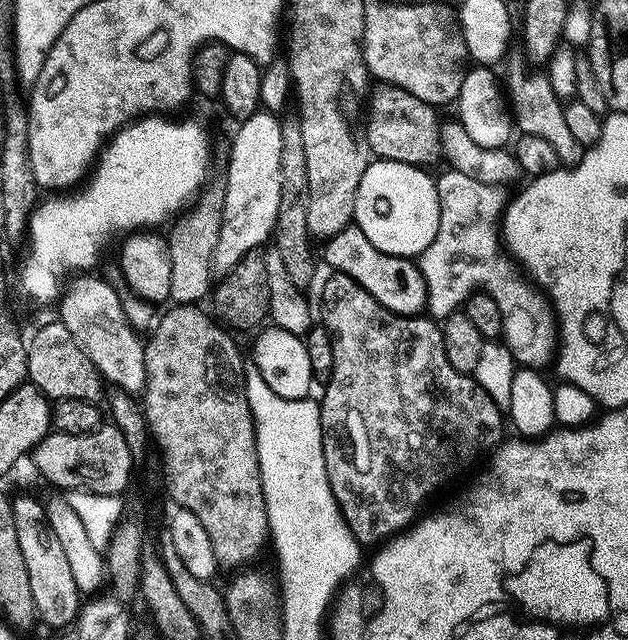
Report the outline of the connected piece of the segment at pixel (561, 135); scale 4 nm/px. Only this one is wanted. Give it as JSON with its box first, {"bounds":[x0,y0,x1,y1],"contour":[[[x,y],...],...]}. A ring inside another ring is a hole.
{"bounds":[507,59,587,168],"contour":[[[519,59],[513,62],[507,71],[507,99],[511,104],[511,115],[515,120],[516,130],[543,137],[543,141],[550,143],[555,148],[555,153],[559,153],[562,168],[578,167],[585,157],[587,148],[575,139],[570,126],[567,125],[564,117],[566,104],[555,95],[548,74],[531,73],[529,70],[530,66]]]}

